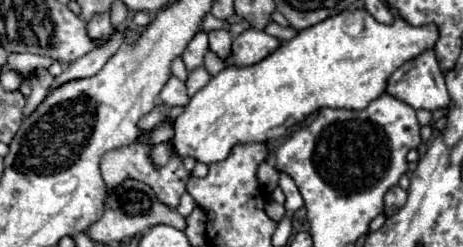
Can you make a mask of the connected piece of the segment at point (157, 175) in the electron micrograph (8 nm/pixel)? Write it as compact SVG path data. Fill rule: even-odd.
M159 122L159 124L153 128L151 138L149 138L147 144L143 144L141 138L137 138L137 140L135 140L133 144L129 144L129 146L115 148L115 150L107 152L107 154L103 156L103 160L101 160L101 172L103 172L103 180L105 180L107 188L115 188L115 186L119 186L125 178L133 176L133 179L149 184L149 186L155 190L157 198L159 198L163 204L167 204L171 210L175 210L175 208L179 206L179 198L181 198L181 194L185 192L187 180L189 180L191 174L185 170L183 158L181 158L179 154L175 154L175 152L171 154L171 158L169 158L169 162L167 162L165 166L155 166L153 160L151 160L151 148L153 148L155 144L169 144L169 146L171 146L171 140L173 140L173 128L171 128L171 124L169 124L169 122Z

